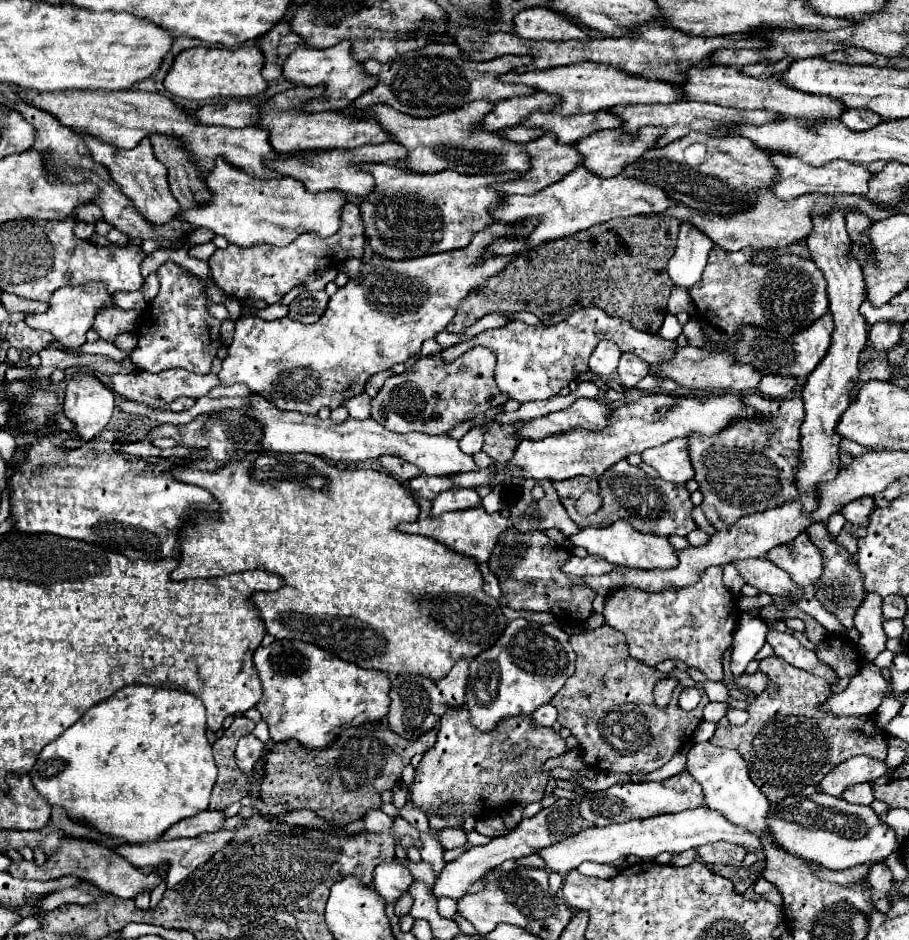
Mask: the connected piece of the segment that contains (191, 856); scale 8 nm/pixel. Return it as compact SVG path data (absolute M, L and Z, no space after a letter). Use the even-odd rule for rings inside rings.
M221 829L215 833L201 833L193 839L173 839L173 841L157 841L151 845L119 845L113 851L127 859L129 863L133 863L136 867L153 866L157 868L161 865L167 865L166 889L171 890L175 885L181 882L181 879L186 879L191 871L205 865L217 851L223 851L235 837L235 829Z

